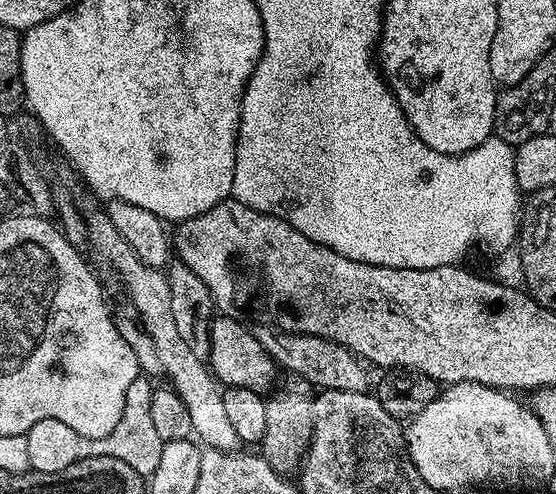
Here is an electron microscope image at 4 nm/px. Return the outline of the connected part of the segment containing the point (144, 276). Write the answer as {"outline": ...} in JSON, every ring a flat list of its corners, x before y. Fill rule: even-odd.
{"outline":[[97,210,90,216,86,215,84,221,88,243,90,245,93,243,94,250,117,271,117,276,121,279,121,284,125,287,130,302,133,303,134,310,132,309,132,311,135,313,136,319,155,346,160,371,162,373,165,371,169,375,168,383,173,391,179,394,179,398,183,398,183,406,187,406,187,411,191,414,193,436,206,449,237,452,242,447,242,442,239,434,235,434,235,429,231,427,231,421,227,419,221,397,222,385,207,367,206,361,195,358,191,346,187,346,187,342,183,342,183,338,179,338,175,318,171,318,171,286,168,275,162,269,148,268,137,257,135,250,131,250,131,246,127,246,127,242,123,242,123,234,119,234,119,230,115,230,111,218,105,211]]}

